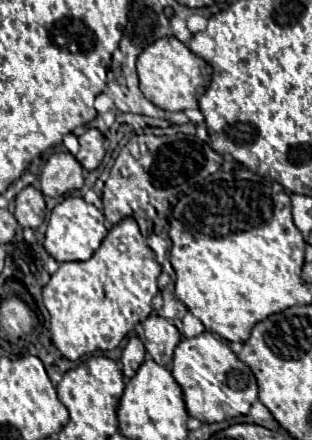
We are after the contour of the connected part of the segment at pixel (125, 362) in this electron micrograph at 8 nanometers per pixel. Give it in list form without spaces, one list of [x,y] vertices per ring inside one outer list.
[[[130,337],[126,349],[122,351],[122,359],[120,359],[120,363],[122,363],[122,373],[124,373],[128,379],[134,377],[134,373],[138,371],[138,367],[140,367],[142,361],[144,361],[144,355],[146,355],[146,349],[144,349],[142,341],[140,341],[138,337]]]

